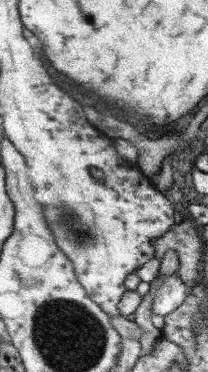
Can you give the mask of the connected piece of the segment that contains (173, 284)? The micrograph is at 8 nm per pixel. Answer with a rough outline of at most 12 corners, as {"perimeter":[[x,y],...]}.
{"perimeter":[[176,273],[154,292],[153,314],[165,317],[185,302],[188,286]]}

